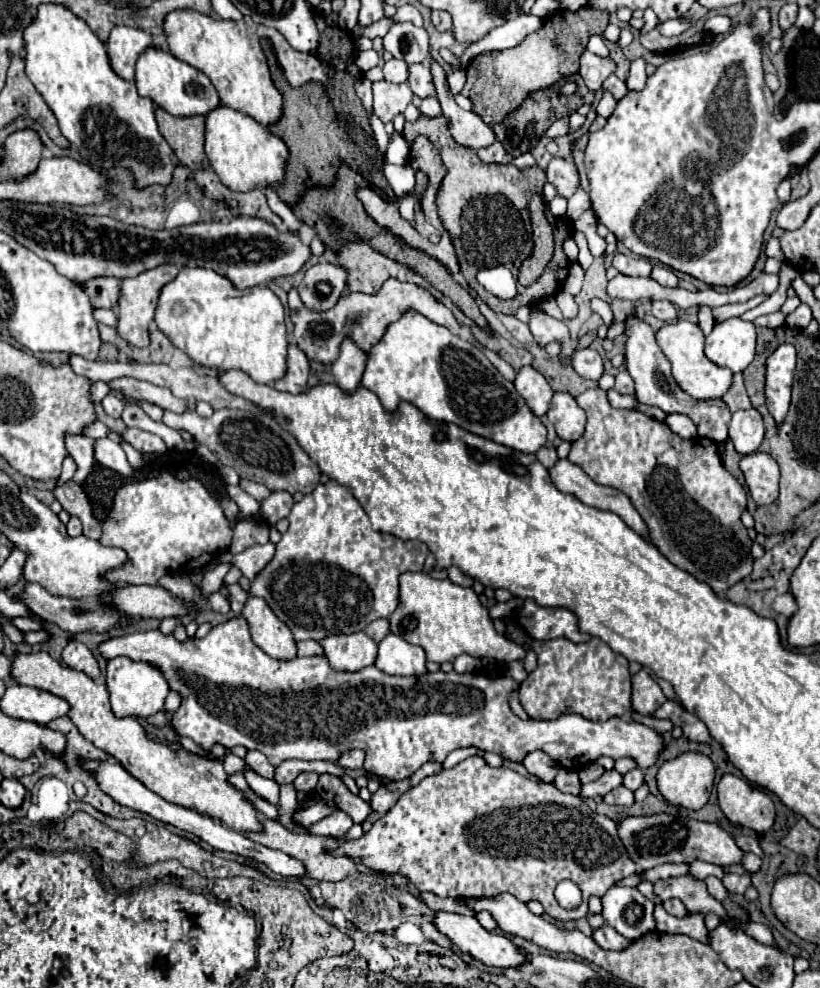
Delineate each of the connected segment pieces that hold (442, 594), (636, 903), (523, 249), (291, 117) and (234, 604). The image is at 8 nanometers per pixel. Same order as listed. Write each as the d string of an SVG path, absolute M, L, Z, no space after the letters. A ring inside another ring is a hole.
M403 573L399 579L399 607L389 617L391 633L403 637L413 645L421 645L429 661L455 661L461 653L471 657L493 657L497 661L523 659L523 647L499 635L493 627L487 607L481 605L471 587L461 587L449 579L433 579L429 573Z
M613 885L601 899L605 921L629 941L655 929L653 921L655 905L645 895L641 895L637 887Z
M423 113L415 123L405 123L403 134L411 148L413 141L419 135L427 135L427 139L439 149L441 159L447 167L447 175L441 181L437 191L437 209L443 221L443 227L451 235L451 243L457 249L457 261L461 273L469 287L477 291L477 295L493 309L507 315L513 315L521 305L523 297L515 299L499 299L491 295L477 281L477 271L503 265L509 271L517 273L521 261L531 253L531 221L529 221L529 203L533 195L541 195L545 185L545 171L541 167L531 167L527 171L519 171L515 165L491 165L483 163L477 153L469 147L459 145L451 133L449 123L443 115L425 117Z
M315 13L315 21L317 21L317 27L321 33L321 43L319 43L317 51L321 51L323 63L329 65L333 71L333 79L329 79L327 83L309 81L301 87L291 87L289 81L285 79L285 75L277 69L277 61L271 53L269 39L267 37L261 39L263 53L269 59L271 79L275 83L277 91L283 95L283 113L277 123L269 125L269 131L275 133L279 139L283 139L289 149L289 157L285 163L285 179L281 183L275 183L273 189L287 205L293 205L307 187L331 185L339 163L345 161L345 163L349 163L351 169L359 171L377 191L381 191L383 197L395 199L395 193L383 175L383 157L375 145L371 127L367 123L365 109L355 95L355 79L361 77L361 71L353 63L353 57L357 51L355 43L353 43L353 35L351 35L351 31L341 29L339 25L327 25L327 21L321 13ZM339 57L343 61L347 61L345 71L339 71L333 65L333 59L339 59ZM347 117L349 117L349 131L347 131ZM351 117L359 117L359 123L353 123Z
M231 583L231 585L225 585L223 587L229 591L229 603L231 603L231 611L235 615L241 615L241 609L243 609L243 601L247 599L247 591L239 585L239 583Z

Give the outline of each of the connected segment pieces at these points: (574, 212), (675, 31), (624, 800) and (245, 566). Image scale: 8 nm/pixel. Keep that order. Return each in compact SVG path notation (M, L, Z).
M579 187L579 189L575 191L575 195L569 197L567 217L569 217L569 219L579 219L579 215L585 213L585 211L589 209L589 205L591 205L591 199L589 199L587 191L585 191L583 187Z
M671 19L671 21L663 21L663 23L659 23L657 25L657 31L661 33L661 35L665 35L665 37L673 37L673 35L679 35L679 33L683 33L687 27L689 27L691 23L687 21L677 21L677 19Z
M617 787L617 789L613 789L611 793L607 793L605 797L603 797L603 801L605 803L609 803L609 805L631 805L633 803L633 793L627 789L627 787Z
M265 543L265 545L249 547L249 549L245 549L245 551L239 553L239 555L223 553L217 561L219 561L219 563L229 561L229 563L233 563L235 567L239 567L245 577L253 579L253 577L257 577L257 575L265 569L265 565L267 565L273 557L275 557L275 545L273 545L273 543Z

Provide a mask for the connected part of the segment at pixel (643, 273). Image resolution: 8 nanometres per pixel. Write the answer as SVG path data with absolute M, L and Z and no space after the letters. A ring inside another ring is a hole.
M615 255L613 257L613 267L629 277L649 277L651 275L651 263L643 257L627 257L627 255Z

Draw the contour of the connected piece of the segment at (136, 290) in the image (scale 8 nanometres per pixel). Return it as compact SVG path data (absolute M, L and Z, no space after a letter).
M161 263L155 269L143 271L137 277L127 277L121 281L121 295L119 295L119 305L117 305L117 313L119 313L119 323L117 323L117 331L119 335L129 341L135 347L145 347L149 345L149 321L153 319L155 313L155 305L157 305L157 297L159 297L159 289L171 281L175 277L179 269L173 263Z

